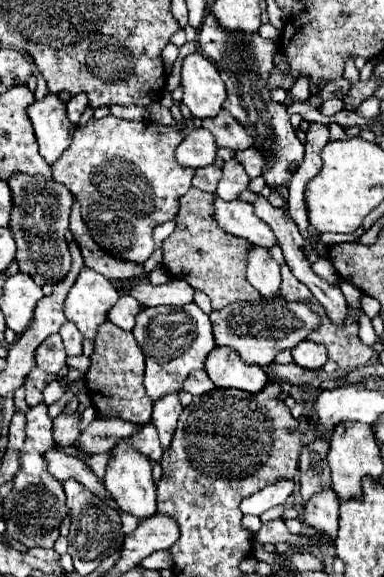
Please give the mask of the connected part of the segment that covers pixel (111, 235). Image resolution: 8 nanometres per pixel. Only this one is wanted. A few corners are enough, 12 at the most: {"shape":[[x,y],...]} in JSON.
{"shape":[[103,117],[51,165],[91,237],[143,265],[193,169],[179,129]]}

